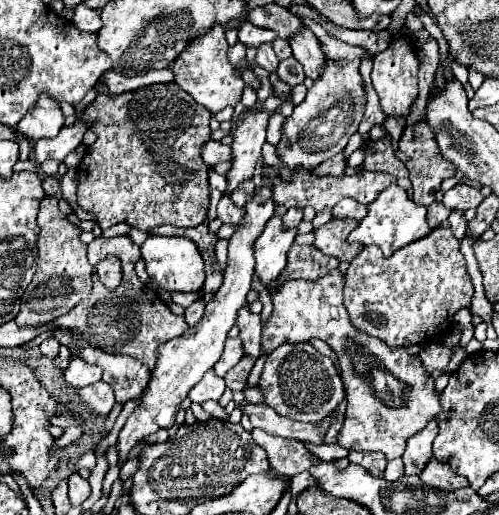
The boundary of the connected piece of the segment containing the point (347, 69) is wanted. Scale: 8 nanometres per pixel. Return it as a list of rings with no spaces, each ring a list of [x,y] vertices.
[[[300,19],[326,47],[326,65],[320,69],[320,77],[308,89],[306,99],[294,107],[294,113],[282,125],[282,139],[276,145],[276,153],[282,167],[292,171],[296,169],[314,169],[336,153],[344,151],[352,133],[358,131],[358,125],[364,117],[364,85],[360,77],[360,61],[366,55],[360,47],[352,47],[336,37],[332,37],[318,21]]]

